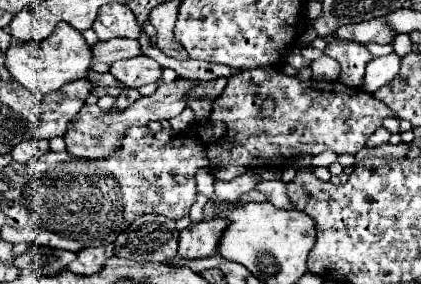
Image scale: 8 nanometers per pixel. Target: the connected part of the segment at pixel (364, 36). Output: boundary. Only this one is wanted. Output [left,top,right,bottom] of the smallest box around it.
[333,20,395,44]

